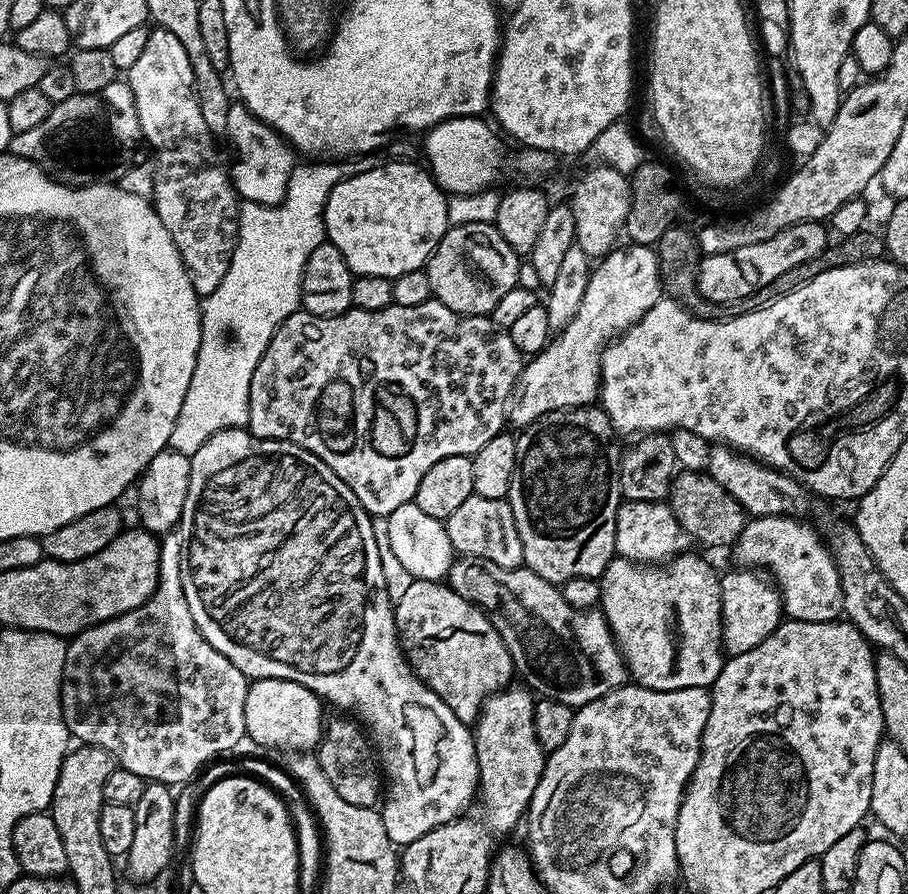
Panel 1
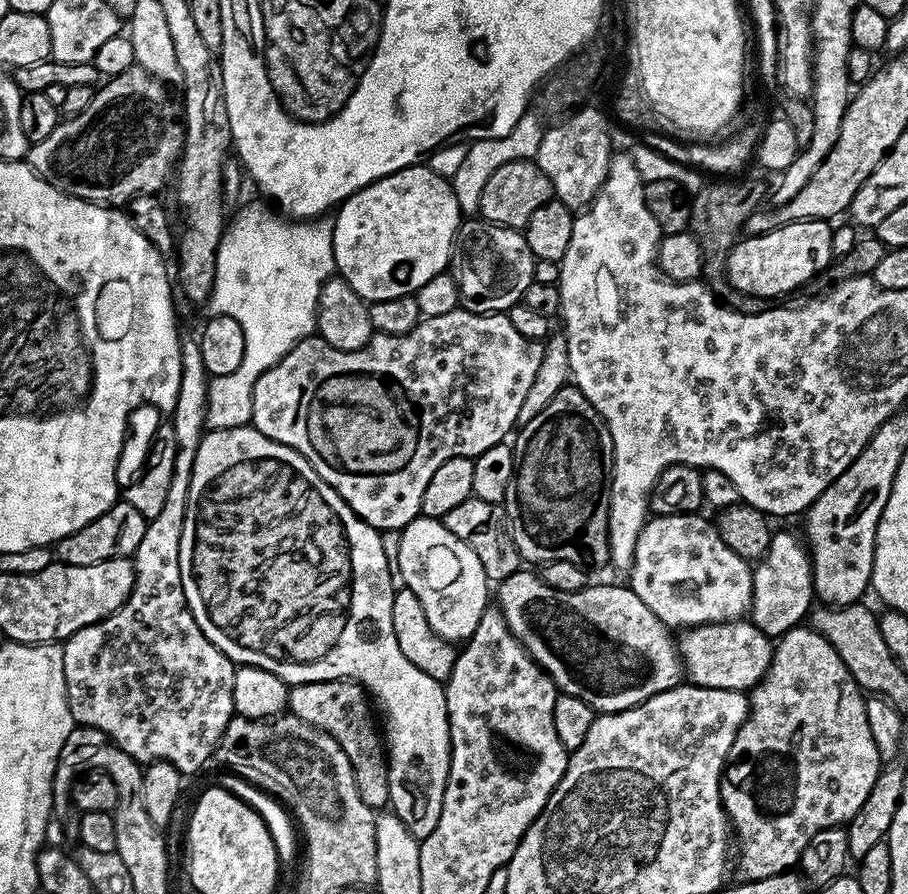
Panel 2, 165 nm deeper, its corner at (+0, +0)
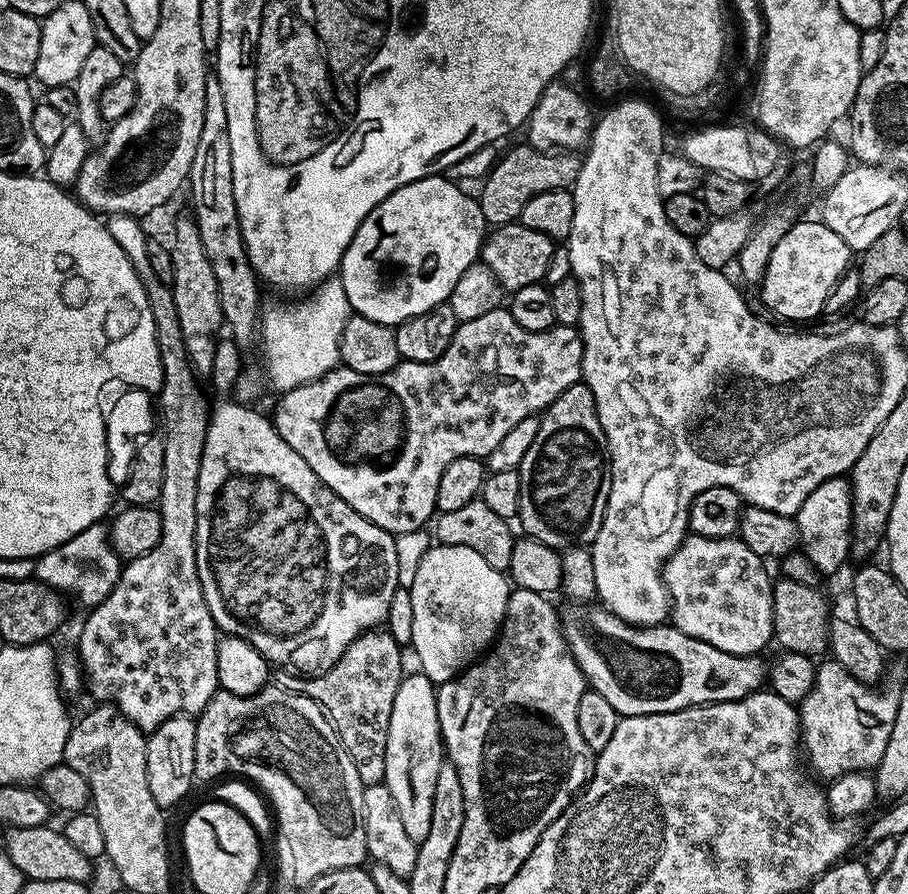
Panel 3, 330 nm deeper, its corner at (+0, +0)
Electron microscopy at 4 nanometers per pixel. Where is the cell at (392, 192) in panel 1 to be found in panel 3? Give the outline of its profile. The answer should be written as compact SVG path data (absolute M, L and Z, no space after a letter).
M444 174L427 176L394 190L394 194L370 210L362 226L358 226L338 269L348 307L355 315L370 318L370 322L395 326L447 301L454 286L458 286L458 278L466 274L470 265L477 263L486 235L479 199L460 188L463 187L457 181L448 180Z

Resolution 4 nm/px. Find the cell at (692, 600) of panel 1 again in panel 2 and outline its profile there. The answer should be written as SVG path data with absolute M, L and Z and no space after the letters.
M747 619L726 620L723 624L697 624L685 632L688 633L678 640L682 672L699 688L735 692L751 690L764 679L772 665L773 641Z

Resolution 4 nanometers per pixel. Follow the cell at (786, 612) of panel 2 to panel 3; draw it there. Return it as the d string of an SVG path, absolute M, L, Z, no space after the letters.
M844 476L822 482L795 514L796 530L802 552L821 574L832 572L852 550L852 489Z

